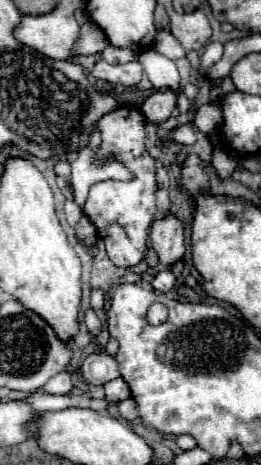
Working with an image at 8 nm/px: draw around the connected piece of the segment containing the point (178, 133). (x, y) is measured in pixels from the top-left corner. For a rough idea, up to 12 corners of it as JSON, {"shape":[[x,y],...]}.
{"shape":[[190,123],[172,129],[172,141],[194,145],[196,131]]}

